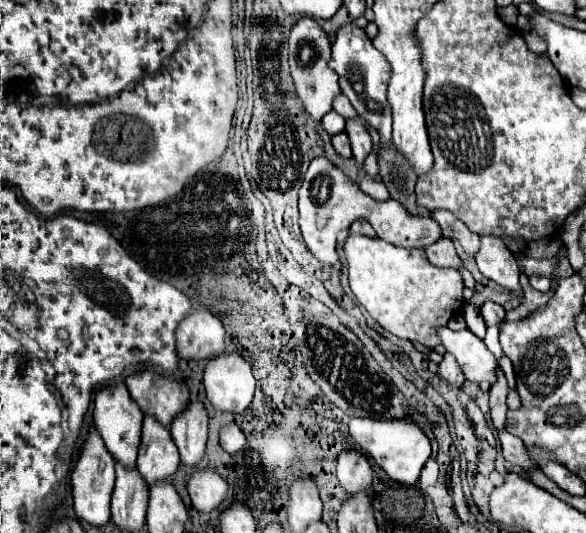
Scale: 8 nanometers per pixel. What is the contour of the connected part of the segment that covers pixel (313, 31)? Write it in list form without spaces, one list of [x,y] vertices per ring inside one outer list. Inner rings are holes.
[[[311,17],[299,19],[289,35],[289,65],[291,65],[293,83],[297,87],[297,97],[303,101],[303,107],[315,121],[321,121],[323,115],[327,111],[331,111],[331,103],[333,103],[335,95],[341,93],[339,77],[327,65],[329,59],[331,59],[331,43],[329,43],[329,35],[323,31],[323,27]]]

